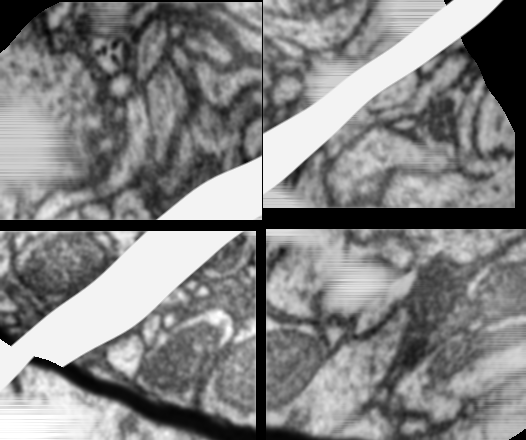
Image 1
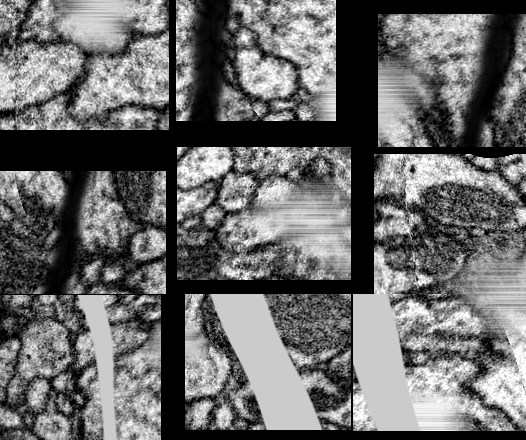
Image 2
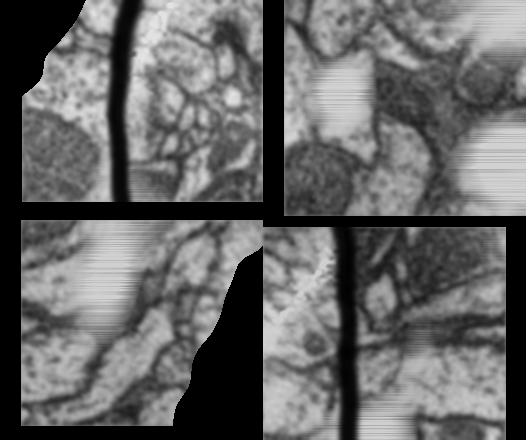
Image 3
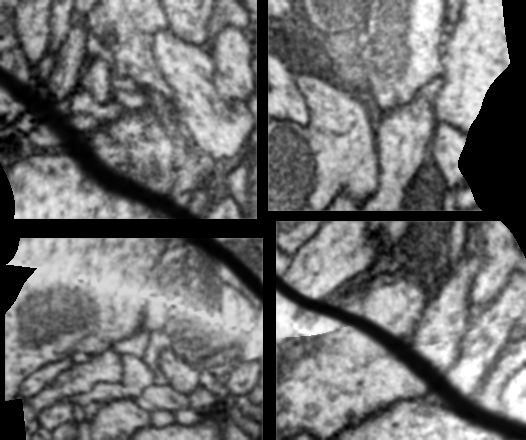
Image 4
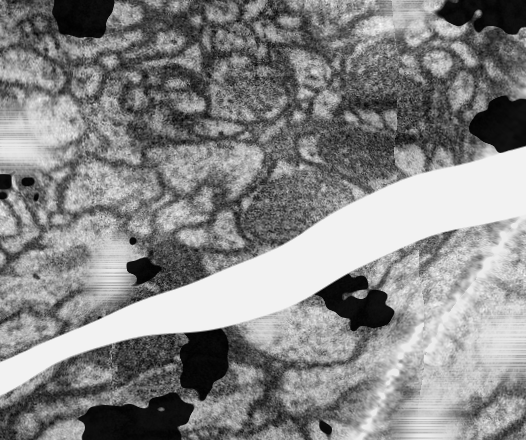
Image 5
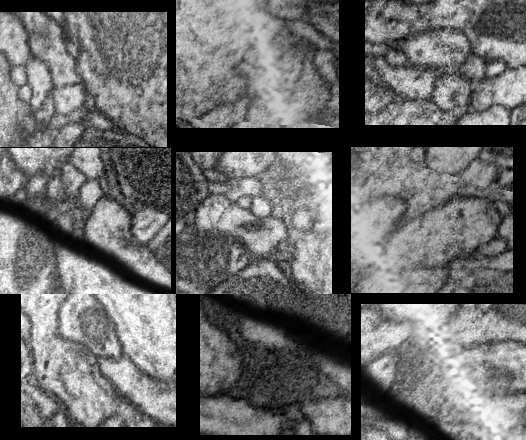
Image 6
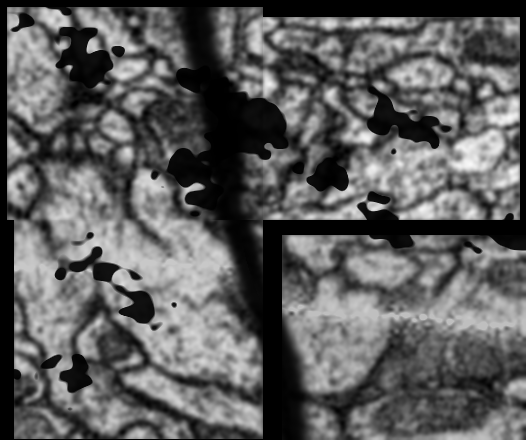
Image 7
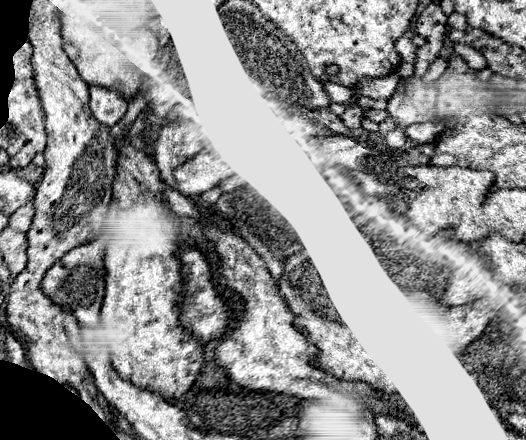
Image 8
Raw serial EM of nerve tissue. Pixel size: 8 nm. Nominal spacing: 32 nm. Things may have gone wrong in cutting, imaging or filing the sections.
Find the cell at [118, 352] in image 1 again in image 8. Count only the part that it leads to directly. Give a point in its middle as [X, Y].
[202, 173]

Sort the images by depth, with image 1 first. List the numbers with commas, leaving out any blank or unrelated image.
1, 5, 4, 7, 6, 2, 3, 8

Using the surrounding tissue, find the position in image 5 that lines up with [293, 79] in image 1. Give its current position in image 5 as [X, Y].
[125, 91]

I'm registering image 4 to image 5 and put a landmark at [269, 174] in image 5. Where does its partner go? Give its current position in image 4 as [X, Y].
[240, 162]

